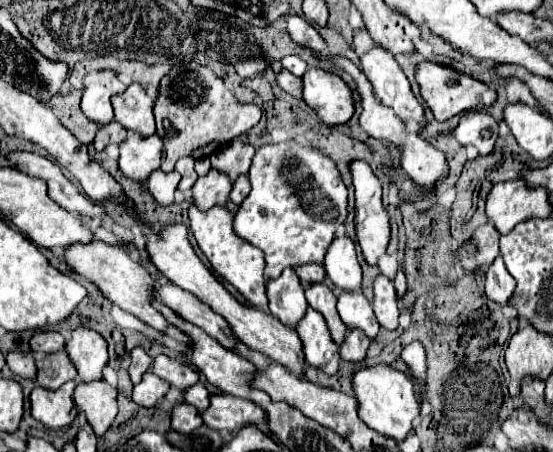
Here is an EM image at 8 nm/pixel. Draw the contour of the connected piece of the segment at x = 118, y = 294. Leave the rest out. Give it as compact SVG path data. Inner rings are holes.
M95 240L91 244L75 244L75 246L69 246L65 250L65 262L67 262L67 266L73 272L91 278L99 286L99 290L103 292L103 296L109 298L121 310L131 312L133 316L137 316L145 324L153 326L155 330L173 336L177 342L191 344L191 338L187 338L187 334L183 334L183 330L179 330L175 324L167 322L167 318L163 318L163 314L153 308L153 300L157 300L155 298L155 292L153 292L155 278L141 264L133 262L131 256L125 250L121 250L117 246L109 246L109 244L101 242L101 240Z

